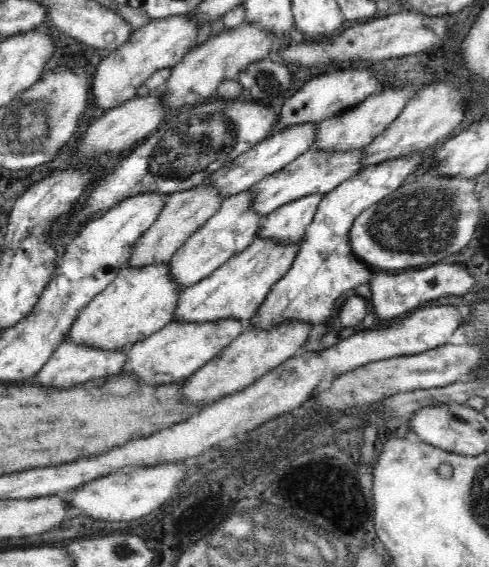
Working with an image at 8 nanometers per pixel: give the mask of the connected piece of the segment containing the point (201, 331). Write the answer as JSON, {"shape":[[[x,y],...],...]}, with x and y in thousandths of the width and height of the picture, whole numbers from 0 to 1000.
{"shape":[[[487,563],[419,566],[399,571],[380,564],[352,564],[339,577],[266,610],[254,656],[266,656],[311,679],[335,679],[397,661],[436,630],[454,623],[499,584]]]}

